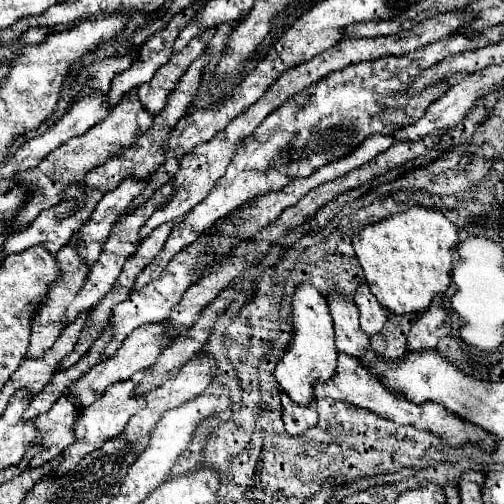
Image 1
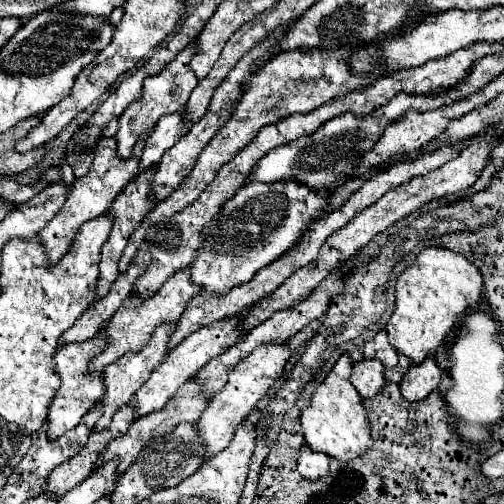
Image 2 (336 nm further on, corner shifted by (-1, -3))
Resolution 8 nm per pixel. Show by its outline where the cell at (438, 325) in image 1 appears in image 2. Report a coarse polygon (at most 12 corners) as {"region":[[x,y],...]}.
{"region":[[435,358],[411,364],[401,394],[423,400],[441,382]]}

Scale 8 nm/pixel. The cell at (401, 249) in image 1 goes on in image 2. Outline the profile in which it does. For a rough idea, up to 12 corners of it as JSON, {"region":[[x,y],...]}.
{"region":[[427,246],[397,278],[389,342],[435,354],[483,278],[463,254]]}

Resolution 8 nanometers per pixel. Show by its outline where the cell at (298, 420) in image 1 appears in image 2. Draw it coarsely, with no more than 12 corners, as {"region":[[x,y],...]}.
{"region":[[303,444],[297,470],[317,480],[329,470],[329,456]]}

